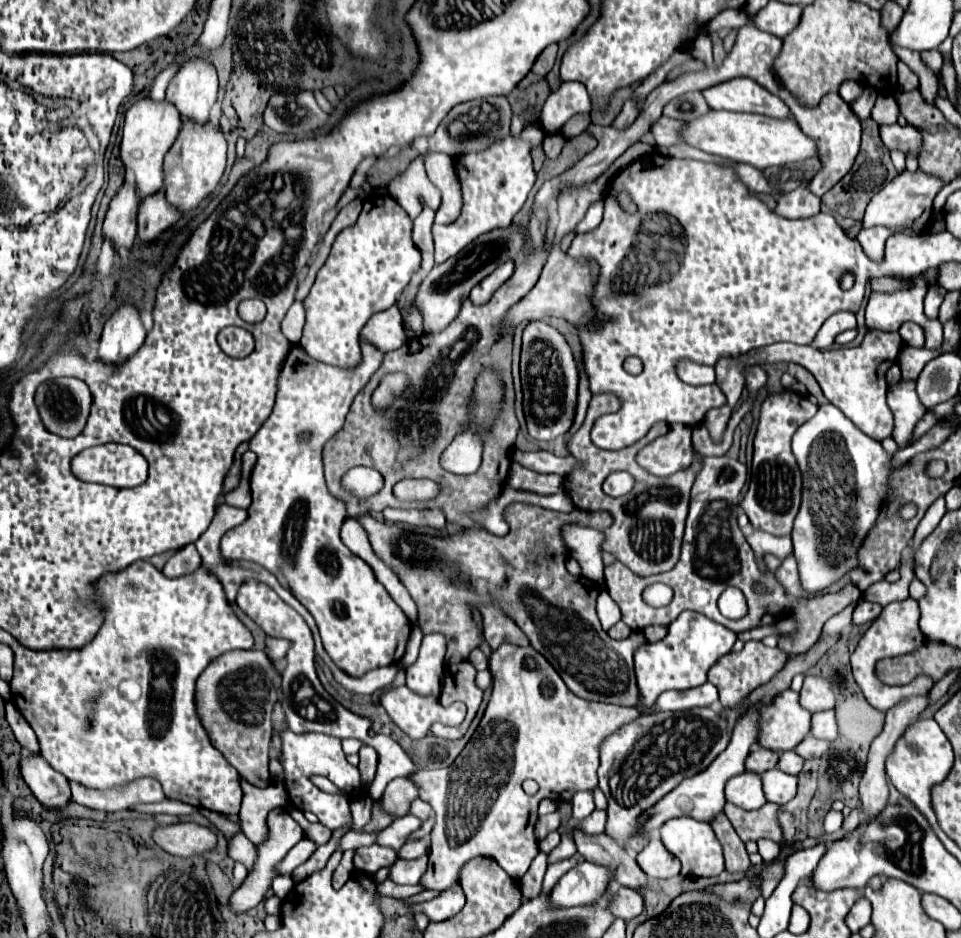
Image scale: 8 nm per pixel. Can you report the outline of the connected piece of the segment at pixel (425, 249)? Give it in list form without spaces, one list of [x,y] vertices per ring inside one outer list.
[[[424,208],[422,214],[414,220],[412,240],[422,255],[421,267],[416,275],[412,276],[413,281],[416,282],[422,281],[436,264],[434,262],[434,244],[432,244],[432,234],[430,234],[430,226],[432,226],[434,218],[434,210]]]

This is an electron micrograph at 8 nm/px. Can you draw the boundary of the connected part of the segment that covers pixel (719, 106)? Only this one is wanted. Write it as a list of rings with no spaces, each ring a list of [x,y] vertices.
[[[732,78],[728,82],[706,88],[706,102],[712,110],[732,110],[732,112],[760,112],[774,118],[784,118],[790,114],[788,106],[764,86],[752,78]]]

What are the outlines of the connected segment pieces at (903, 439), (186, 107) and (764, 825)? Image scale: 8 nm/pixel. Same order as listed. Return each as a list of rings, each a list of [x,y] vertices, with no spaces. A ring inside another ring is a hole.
[[[900,382],[888,388],[888,406],[894,414],[892,438],[900,448],[910,444],[916,424],[926,414],[926,408],[920,404],[914,386],[916,382]]]
[[[188,60],[166,90],[166,100],[176,106],[184,122],[208,124],[210,110],[218,98],[218,76],[212,64]]]
[[[726,802],[724,814],[732,822],[734,830],[742,838],[742,842],[758,840],[758,838],[770,838],[776,844],[782,844],[784,834],[778,824],[778,804],[764,804],[760,810],[742,810],[740,806],[734,806]]]

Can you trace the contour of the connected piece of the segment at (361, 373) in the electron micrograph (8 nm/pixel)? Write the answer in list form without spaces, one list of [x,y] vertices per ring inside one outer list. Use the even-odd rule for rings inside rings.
[[[368,340],[360,344],[364,360],[348,372],[316,362],[308,354],[304,354],[304,348],[300,348],[298,344],[290,348],[290,354],[278,376],[274,410],[260,426],[256,436],[250,440],[250,450],[256,452],[258,462],[250,478],[252,506],[248,508],[248,520],[238,528],[228,530],[220,542],[220,554],[224,560],[256,562],[292,590],[292,594],[314,616],[330,658],[350,676],[362,676],[368,670],[396,664],[404,656],[406,640],[412,630],[410,620],[390,598],[386,588],[378,582],[372,568],[368,568],[368,564],[364,564],[364,560],[360,560],[358,556],[352,556],[352,552],[348,552],[348,548],[340,540],[340,528],[346,520],[346,508],[328,492],[324,480],[322,448],[336,432],[340,432],[356,394],[364,390],[384,358],[384,352],[376,350]],[[304,432],[308,434],[308,440],[300,438]]]

